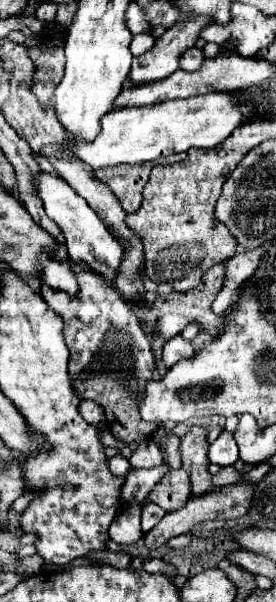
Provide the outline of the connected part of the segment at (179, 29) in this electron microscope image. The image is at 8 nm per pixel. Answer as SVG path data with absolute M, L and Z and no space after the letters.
M186 21L186 25L170 27L160 39L156 39L156 45L148 53L134 57L130 71L132 81L156 81L174 73L180 55L196 43L204 25L210 25L210 21Z

